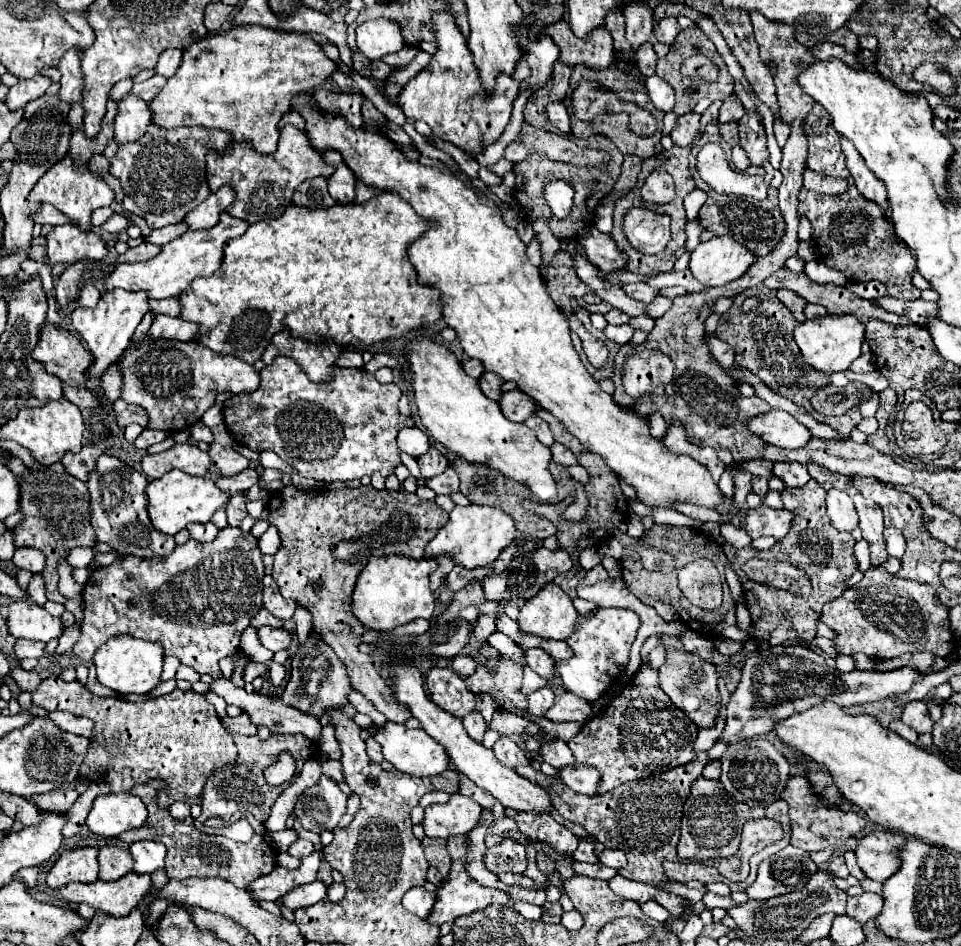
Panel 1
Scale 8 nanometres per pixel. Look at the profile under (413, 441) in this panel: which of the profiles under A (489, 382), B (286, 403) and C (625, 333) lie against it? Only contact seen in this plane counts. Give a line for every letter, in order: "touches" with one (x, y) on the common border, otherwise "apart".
A: apart
B: touches (397, 436)
C: apart

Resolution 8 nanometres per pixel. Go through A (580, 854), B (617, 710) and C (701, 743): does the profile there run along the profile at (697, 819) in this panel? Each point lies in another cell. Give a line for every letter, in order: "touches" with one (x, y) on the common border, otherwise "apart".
A: apart
B: apart
C: apart

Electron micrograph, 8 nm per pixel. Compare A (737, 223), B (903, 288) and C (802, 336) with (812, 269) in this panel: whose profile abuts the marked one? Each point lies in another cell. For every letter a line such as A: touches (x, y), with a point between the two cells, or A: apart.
A: apart
B: touches (834, 269)
C: apart

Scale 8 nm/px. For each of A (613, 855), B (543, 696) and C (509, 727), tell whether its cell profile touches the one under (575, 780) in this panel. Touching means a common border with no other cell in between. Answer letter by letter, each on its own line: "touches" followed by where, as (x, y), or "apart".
A: apart
B: apart
C: apart

